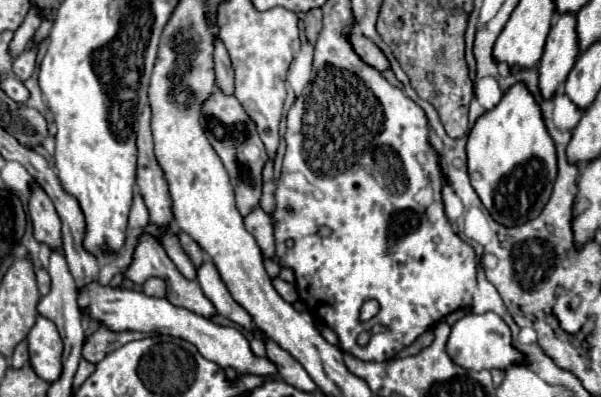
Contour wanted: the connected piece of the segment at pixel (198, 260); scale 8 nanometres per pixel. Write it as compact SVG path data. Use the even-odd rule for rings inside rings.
M178 232L178 238L180 238L184 250L188 252L188 256L192 258L192 262L194 262L196 266L200 266L200 264L202 264L202 250L200 250L200 246L198 246L186 232Z

